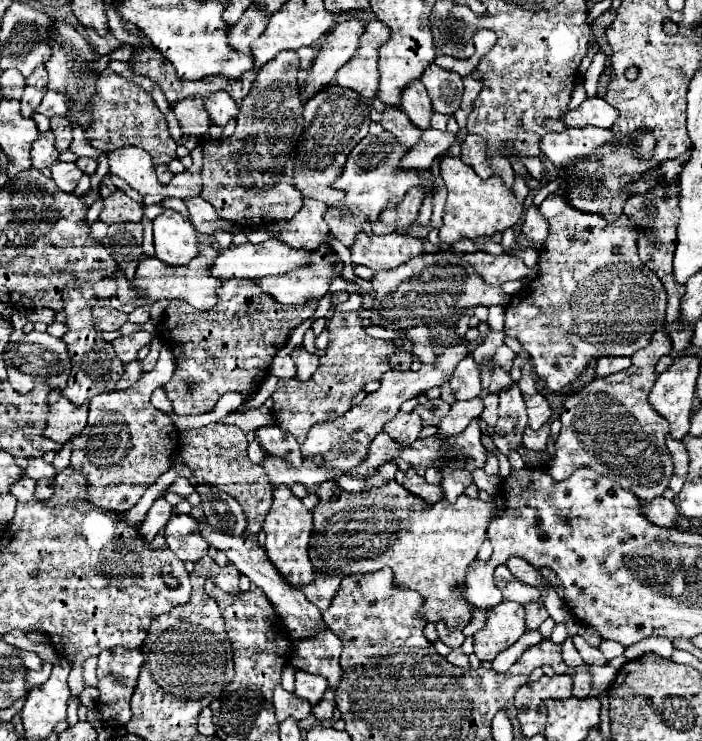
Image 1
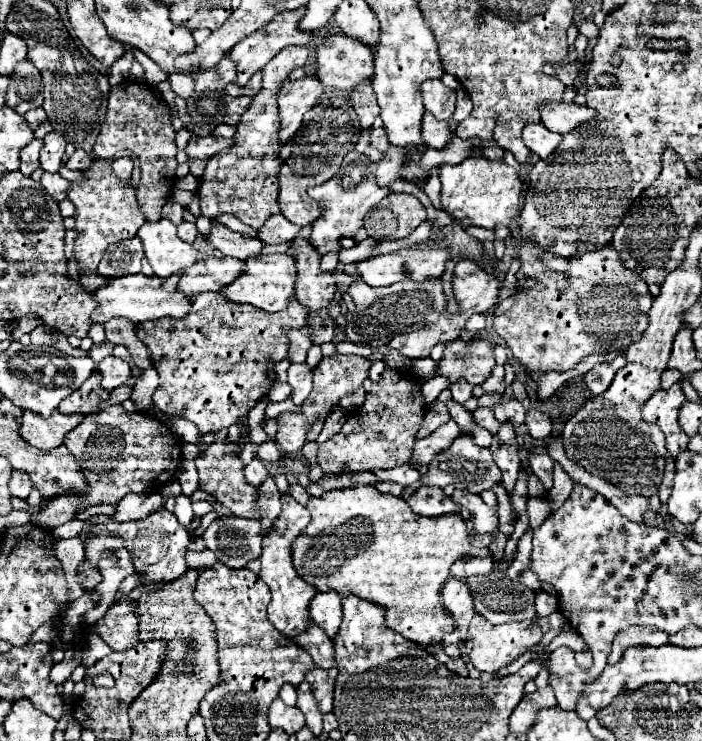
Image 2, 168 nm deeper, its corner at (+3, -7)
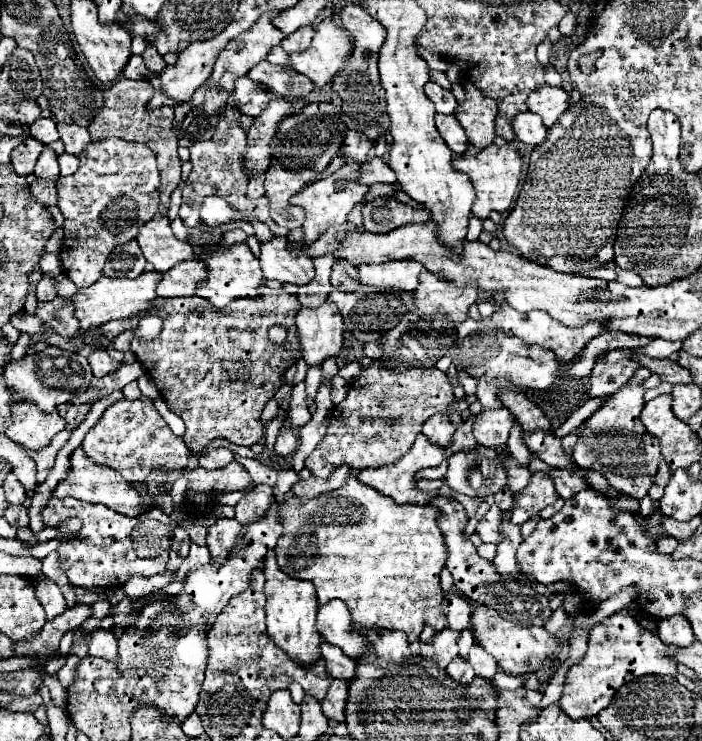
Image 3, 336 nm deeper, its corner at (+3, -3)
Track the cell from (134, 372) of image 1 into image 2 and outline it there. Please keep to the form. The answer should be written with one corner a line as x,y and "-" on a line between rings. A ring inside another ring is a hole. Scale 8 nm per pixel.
105,357
97,365
97,371
101,373
101,387
107,391
113,391
115,387
123,385
127,381
127,377
131,375
129,365
119,357

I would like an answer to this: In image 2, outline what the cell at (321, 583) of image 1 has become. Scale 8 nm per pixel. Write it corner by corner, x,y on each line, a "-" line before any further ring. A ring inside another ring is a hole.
335,591
327,593
317,593
311,599
311,619
329,635
329,639
335,639
341,617
343,617
343,607
341,607
341,597

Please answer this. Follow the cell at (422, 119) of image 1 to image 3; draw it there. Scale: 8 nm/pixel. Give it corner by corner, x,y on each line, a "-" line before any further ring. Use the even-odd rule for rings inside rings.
437,113
435,115
435,125
437,125
437,131
441,133
443,141
447,143
447,147
459,155
467,149
467,135
463,131
463,127
459,125
459,121
453,117
453,115
443,115
443,113

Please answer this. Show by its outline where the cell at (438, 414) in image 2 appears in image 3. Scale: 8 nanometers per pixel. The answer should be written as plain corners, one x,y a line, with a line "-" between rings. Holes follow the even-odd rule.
435,413
431,419
423,423
423,435
429,437
433,443
447,447
451,443
451,435
455,433
453,425
449,423
447,413

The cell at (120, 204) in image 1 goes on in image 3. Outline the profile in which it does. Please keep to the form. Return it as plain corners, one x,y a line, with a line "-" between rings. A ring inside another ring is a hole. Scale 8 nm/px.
117,137
89,143
79,155
79,161
79,169
73,175
59,177
57,181
57,207
65,217
61,265
65,275
83,289
103,275
103,265
113,247
133,239
137,231
157,215
159,171
153,151
141,143

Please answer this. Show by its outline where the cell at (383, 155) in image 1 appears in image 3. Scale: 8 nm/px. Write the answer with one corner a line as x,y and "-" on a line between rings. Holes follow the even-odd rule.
351,161
351,163
345,163
339,171
327,175
325,179
319,179
319,181
311,183
309,187
305,187
303,191
299,191
299,193
295,193
291,197
293,205
301,205
305,209
303,229
305,229
305,241
307,241
307,245
315,243
317,237
327,231
327,227
345,223
347,215
355,209
355,205
359,205
367,197
369,187
361,185
357,181
359,175
361,175
361,163

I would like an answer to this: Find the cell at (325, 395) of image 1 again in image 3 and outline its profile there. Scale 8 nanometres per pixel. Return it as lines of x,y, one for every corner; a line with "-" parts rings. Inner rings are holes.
283,427
277,435
277,441
275,441
275,453
277,455
291,455
299,445
299,437
297,437
297,429
295,427

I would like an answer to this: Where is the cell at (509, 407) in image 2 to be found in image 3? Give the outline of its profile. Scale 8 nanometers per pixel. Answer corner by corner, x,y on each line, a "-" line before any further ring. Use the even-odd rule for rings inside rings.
515,421
513,423
513,427
511,427
511,435
509,435
509,441
507,441
507,447
509,447
509,453
511,453
511,457
513,459
517,459
517,463
521,465
521,467
527,467
529,465
529,461
531,461
531,453
529,453
529,449
527,449
527,445
525,445
525,433
523,433
523,429
521,429
521,425

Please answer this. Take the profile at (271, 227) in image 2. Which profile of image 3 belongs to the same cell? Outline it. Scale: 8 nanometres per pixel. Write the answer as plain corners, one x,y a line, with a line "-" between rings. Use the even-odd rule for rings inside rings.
229,107
223,111
213,139
201,141
201,143
191,143
189,151
191,151
193,169
187,177
187,185
183,189
183,203
179,209
179,217
183,219
183,223
187,227
199,227
199,223
201,223
199,209
203,205
203,199
209,195
219,195
219,197
225,197
231,207
243,209
251,217
257,217
259,221
266,223
271,227
273,235
285,237
289,233
287,227
279,227
277,223
273,223
273,219
269,215
269,211
271,211
269,199
249,199
247,197
247,171
243,167
245,149
247,149
247,133
241,127
241,113
237,107
233,107
233,109

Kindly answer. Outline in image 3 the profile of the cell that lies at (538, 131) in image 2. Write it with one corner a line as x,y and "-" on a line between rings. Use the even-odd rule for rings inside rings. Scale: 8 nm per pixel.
525,111
513,119
513,131
519,141
527,145
541,145
547,139
547,127
541,123
539,115

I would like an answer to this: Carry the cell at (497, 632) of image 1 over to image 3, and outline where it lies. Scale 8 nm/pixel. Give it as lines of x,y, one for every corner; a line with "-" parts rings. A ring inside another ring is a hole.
487,605
475,607
475,611
471,615
471,631
473,631
475,643
481,645
487,653
491,653
497,659
501,671
511,673
511,675
535,673
541,667
541,663
547,657
553,657
557,651
557,637
549,635
543,627
515,625
515,623
503,619
499,615
499,611
495,611
493,607
487,607

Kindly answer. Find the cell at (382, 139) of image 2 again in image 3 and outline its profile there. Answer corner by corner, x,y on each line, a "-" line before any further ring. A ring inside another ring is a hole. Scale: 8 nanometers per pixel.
347,131
345,135
345,147
343,147
343,155
347,157
347,161
365,161
365,155
369,153
369,149
373,149
375,143
359,133
359,131

